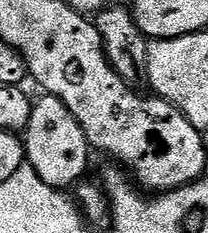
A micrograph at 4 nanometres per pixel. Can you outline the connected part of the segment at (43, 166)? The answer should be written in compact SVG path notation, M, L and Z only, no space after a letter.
M48 94L42 97L41 101L38 99L34 103L29 125L23 130L25 159L39 174L39 178L47 182L47 186L69 190L89 168L91 145L87 134L83 134L83 126L79 126L75 114L71 114L60 98Z

